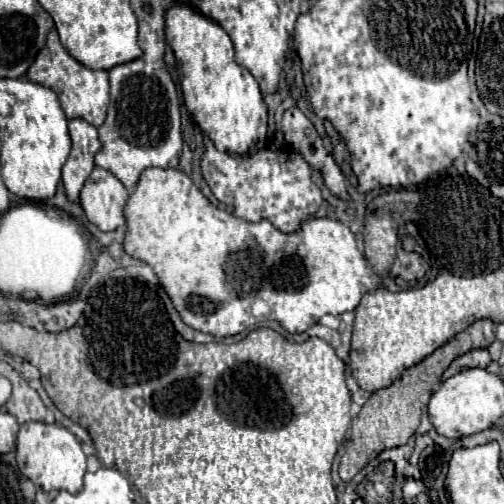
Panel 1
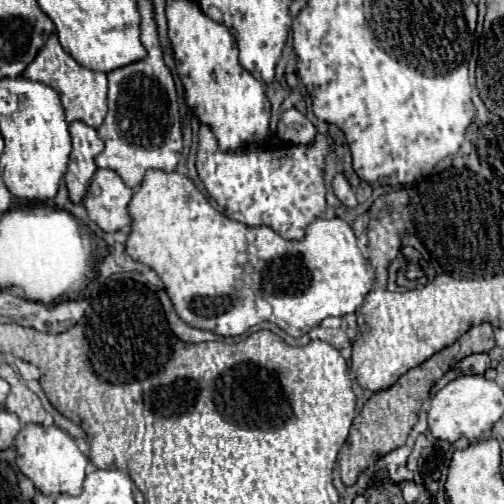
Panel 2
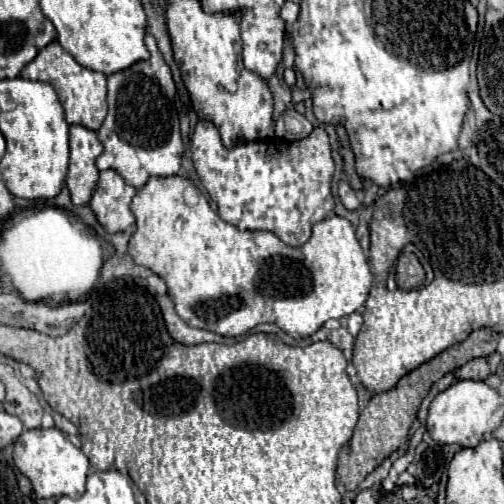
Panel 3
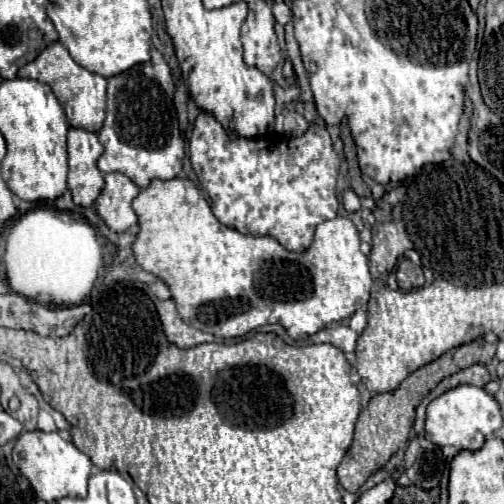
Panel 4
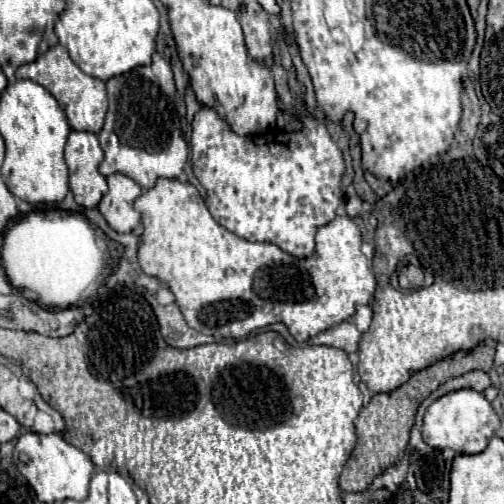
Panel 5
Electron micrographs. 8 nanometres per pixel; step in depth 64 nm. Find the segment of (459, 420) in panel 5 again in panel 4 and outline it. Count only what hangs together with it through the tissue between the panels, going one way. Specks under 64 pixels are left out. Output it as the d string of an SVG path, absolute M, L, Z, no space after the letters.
M462 384L444 392L442 396L438 396L428 404L424 436L436 446L454 446L458 450L474 452L480 450L486 438L490 438L494 430L498 430L500 426L502 426L502 414L494 396L490 396L484 388Z

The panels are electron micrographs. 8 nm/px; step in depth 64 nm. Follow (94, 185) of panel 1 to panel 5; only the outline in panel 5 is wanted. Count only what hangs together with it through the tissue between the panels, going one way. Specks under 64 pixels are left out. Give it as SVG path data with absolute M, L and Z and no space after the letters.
M112 174L106 180L108 194L100 200L98 210L116 232L132 232L140 224L134 200L142 194L142 188L126 174Z

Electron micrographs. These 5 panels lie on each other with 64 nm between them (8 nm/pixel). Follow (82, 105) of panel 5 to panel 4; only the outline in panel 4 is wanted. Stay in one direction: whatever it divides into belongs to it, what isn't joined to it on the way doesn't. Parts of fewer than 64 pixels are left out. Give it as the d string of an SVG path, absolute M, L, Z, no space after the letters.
M60 42L50 44L48 48L44 48L44 52L40 52L36 60L22 66L18 70L18 78L32 78L32 80L48 84L54 96L58 98L60 106L64 108L70 126L90 130L90 132L98 132L102 128L104 116L106 116L107 79L78 66Z

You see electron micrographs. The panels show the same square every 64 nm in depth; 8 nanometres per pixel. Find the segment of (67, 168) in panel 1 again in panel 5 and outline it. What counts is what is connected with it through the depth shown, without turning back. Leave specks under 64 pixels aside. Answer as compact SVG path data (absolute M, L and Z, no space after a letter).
M72 130L64 156L70 170L70 190L76 202L84 208L96 208L102 196L108 192L106 178L98 172L104 152L96 134Z

